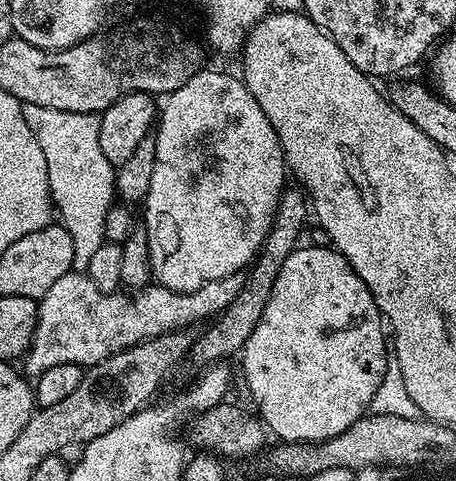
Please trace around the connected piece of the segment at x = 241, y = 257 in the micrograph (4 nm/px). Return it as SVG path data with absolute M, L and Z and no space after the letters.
M201 68L199 73L186 79L186 83L182 83L182 87L167 94L159 106L158 124L154 129L156 166L154 175L150 175L148 195L142 202L143 208L145 207L142 220L148 232L151 276L159 284L165 285L167 289L173 289L175 293L192 293L203 285L211 286L212 281L220 281L223 277L234 276L240 268L243 270L260 252L260 246L263 245L272 226L272 217L280 206L280 194L286 189L286 184L284 185L284 173L286 177L284 152L274 127L270 127L270 119L266 119L266 111L262 111L262 107L258 107L258 99L254 99L254 95L250 95L250 91L244 86L244 82L239 76L231 77L228 73L219 73L216 69L208 68Z

